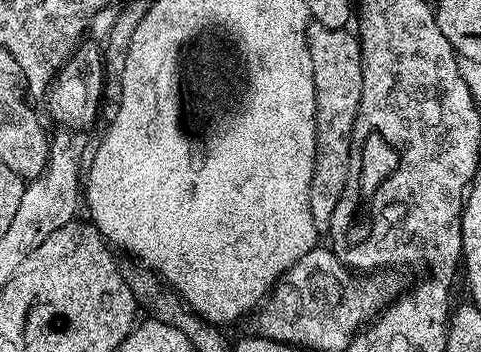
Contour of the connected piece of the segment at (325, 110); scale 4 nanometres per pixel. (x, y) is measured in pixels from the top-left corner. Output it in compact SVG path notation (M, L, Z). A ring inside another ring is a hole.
M317 24L311 25L306 31L306 43L312 56L312 72L314 73L314 87L316 88L316 160L314 161L314 175L310 185L310 211L312 220L320 232L330 229L330 221L336 212L336 204L347 193L346 181L350 178L350 166L352 170L352 158L350 162L350 146L352 147L352 135L356 116L360 108L360 96L364 88L364 76L362 75L362 47L349 29L324 28Z

